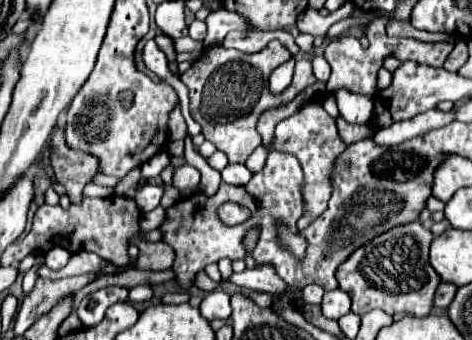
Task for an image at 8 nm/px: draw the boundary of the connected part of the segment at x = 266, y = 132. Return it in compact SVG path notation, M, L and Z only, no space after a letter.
M315 83L313 87L309 87L309 89L305 89L303 93L299 93L289 105L283 105L283 107L279 107L279 109L271 109L271 111L267 111L267 113L263 113L263 117L259 119L259 133L261 133L261 137L263 137L263 143L265 145L271 145L271 137L273 137L273 129L275 129L275 125L281 121L281 119L285 119L285 117L289 117L291 113L295 113L305 101L309 101L311 97L319 97L319 95L323 95L325 93L325 83Z

